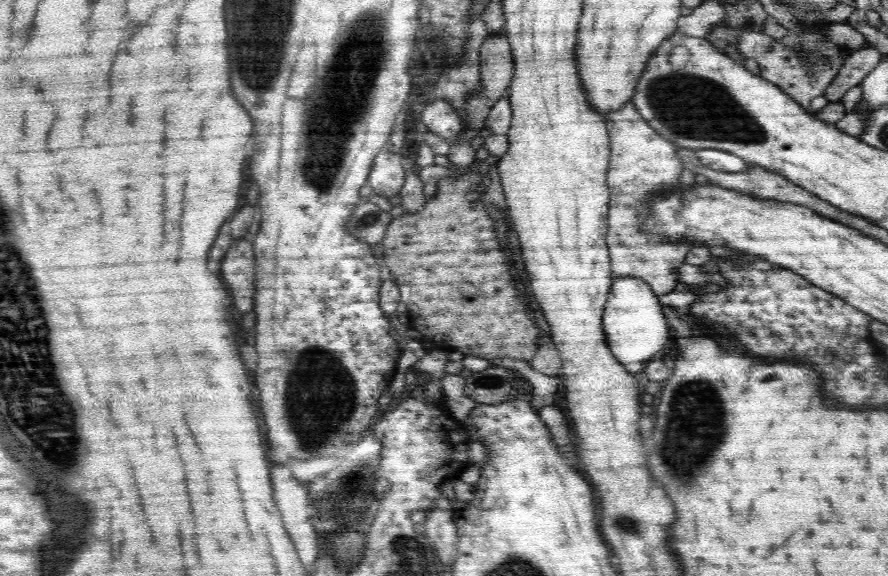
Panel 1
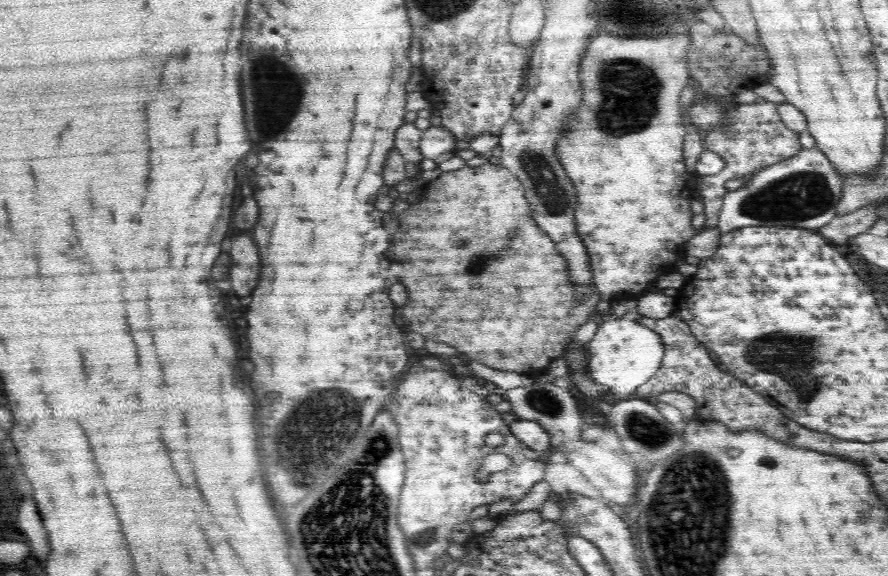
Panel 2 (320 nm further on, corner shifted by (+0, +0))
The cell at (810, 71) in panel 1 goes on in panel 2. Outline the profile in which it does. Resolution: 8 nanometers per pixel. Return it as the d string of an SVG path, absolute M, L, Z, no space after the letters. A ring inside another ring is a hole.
M758 99L751 104L738 103L733 109L728 109L723 125L703 134L703 147L719 154L725 162L725 167L713 175L696 175L694 185L704 204L705 223L703 228L714 228L718 224L718 215L723 205L725 193L723 185L734 178L753 176L757 172L778 164L800 152L799 134L788 129L777 111L776 103Z

